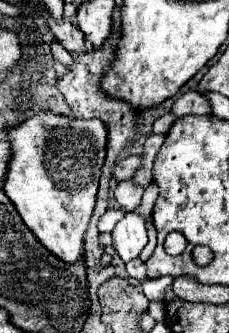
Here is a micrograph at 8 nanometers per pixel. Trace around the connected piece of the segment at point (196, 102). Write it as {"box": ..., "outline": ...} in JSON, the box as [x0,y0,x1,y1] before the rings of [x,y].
{"box":[171,90,211,118],"outline":[[[193,90],[185,92],[185,94],[173,104],[173,110],[171,110],[171,114],[175,114],[177,118],[179,118],[179,116],[185,116],[185,114],[209,114],[209,112],[211,112],[209,100],[207,100],[203,94],[193,92]]]}

